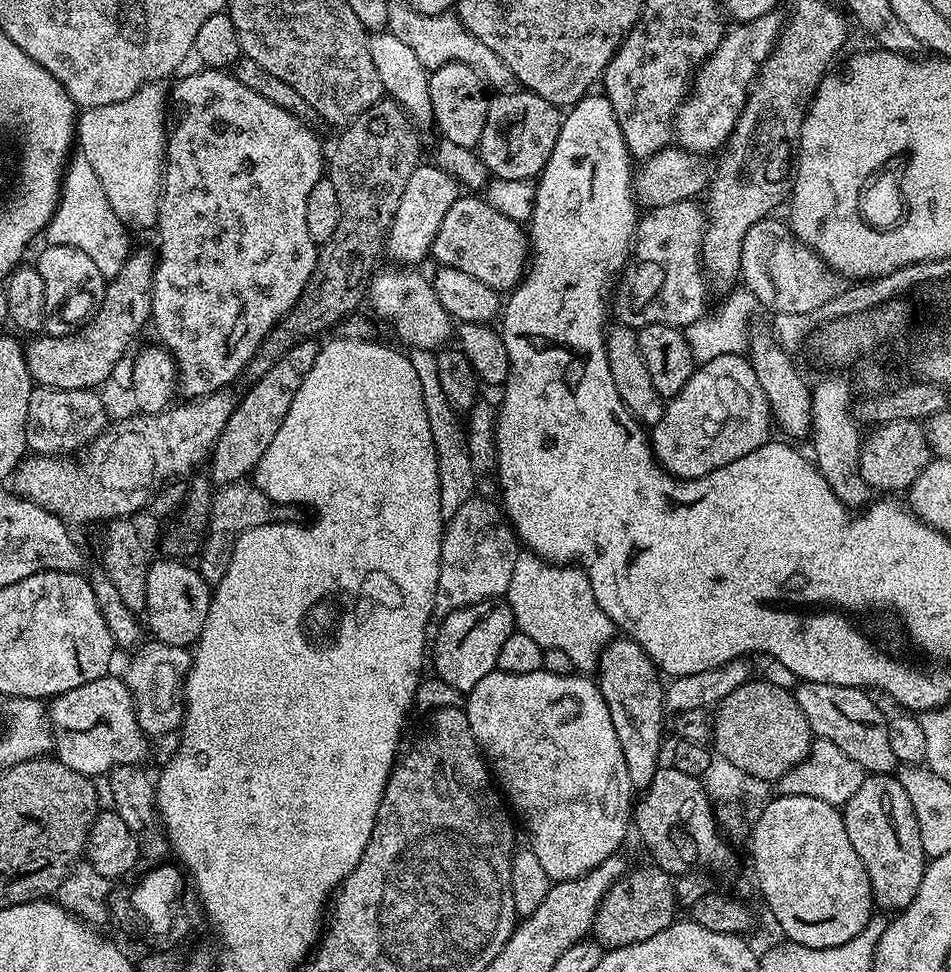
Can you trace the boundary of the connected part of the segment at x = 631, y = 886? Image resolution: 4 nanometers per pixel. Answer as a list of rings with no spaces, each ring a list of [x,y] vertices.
[[[649,866],[625,872],[624,877],[602,898],[596,921],[592,924],[591,935],[597,944],[605,949],[630,946],[632,943],[646,942],[662,930],[666,930],[677,919],[676,886],[673,873]]]

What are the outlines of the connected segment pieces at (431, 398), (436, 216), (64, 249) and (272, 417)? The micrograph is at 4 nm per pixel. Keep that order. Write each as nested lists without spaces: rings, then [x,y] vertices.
[[[413,351],[410,359],[414,371],[418,374],[418,382],[422,386],[422,398],[426,402],[426,419],[430,421],[430,434],[434,437],[434,450],[438,458],[440,509],[447,518],[458,514],[458,506],[462,506],[462,502],[466,502],[476,492],[478,477],[474,474],[474,466],[470,466],[468,434],[461,417],[452,409],[450,402],[446,402],[446,394],[438,382],[435,355],[431,352]]]
[[[421,162],[416,165],[414,174],[410,174],[410,182],[406,182],[406,190],[402,190],[402,202],[398,202],[398,210],[392,219],[392,225],[388,227],[386,237],[386,256],[388,252],[389,261],[400,266],[416,266],[423,256],[427,257],[432,251],[432,243],[436,241],[438,226],[442,226],[442,218],[454,206],[454,202],[462,194],[461,185],[456,183],[456,179],[450,174],[446,174],[431,162]]]
[[[48,244],[41,250],[40,257],[34,260],[34,267],[45,282],[45,333],[65,336],[67,332],[92,319],[104,297],[106,278],[98,266],[94,266],[94,262],[82,254],[82,250],[61,244]]]
[[[315,339],[303,340],[294,345],[262,378],[251,385],[245,396],[239,397],[234,414],[230,414],[230,422],[222,430],[215,448],[210,453],[210,479],[213,485],[223,486],[251,477],[256,471],[262,454],[266,454],[266,446],[274,442],[274,434],[278,434],[278,426],[286,418],[286,410],[290,410],[290,402],[294,402],[294,394],[298,394],[298,386],[310,374],[310,366],[314,366],[314,358],[318,358],[321,345]]]

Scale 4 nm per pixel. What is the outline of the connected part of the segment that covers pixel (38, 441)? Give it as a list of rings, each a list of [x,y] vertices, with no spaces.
[[[33,387],[27,407],[26,440],[35,455],[68,456],[94,441],[108,424],[103,397],[93,389],[60,391]]]

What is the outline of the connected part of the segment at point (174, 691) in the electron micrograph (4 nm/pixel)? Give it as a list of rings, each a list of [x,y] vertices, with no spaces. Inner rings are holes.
[[[159,642],[151,643],[148,645],[145,643],[135,653],[137,656],[129,662],[128,669],[122,672],[122,679],[132,695],[138,726],[144,731],[145,736],[155,738],[155,736],[168,736],[171,732],[173,735],[184,723],[182,685],[192,665],[192,652],[188,648]]]

